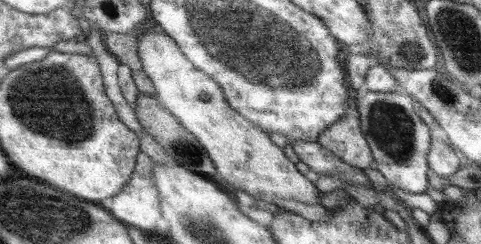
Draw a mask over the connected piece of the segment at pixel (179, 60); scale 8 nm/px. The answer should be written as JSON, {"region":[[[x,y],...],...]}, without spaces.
{"region":[[[157,25],[144,34],[137,34],[137,52],[142,69],[152,80],[156,98],[172,111],[180,123],[208,151],[217,172],[227,186],[235,186],[259,200],[274,203],[276,198],[293,198],[307,204],[317,204],[321,192],[309,182],[283,150],[269,140],[261,127],[237,111],[224,97],[216,79],[198,68],[171,38]]]}

